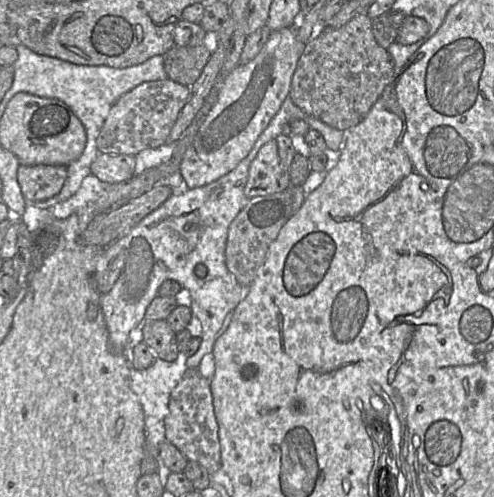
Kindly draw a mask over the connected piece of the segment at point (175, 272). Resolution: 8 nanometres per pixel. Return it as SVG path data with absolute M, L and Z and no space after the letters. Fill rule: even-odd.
M288 96L269 125L260 134L249 154L234 170L208 185L175 192L156 210L139 221L127 235L104 250L97 261L92 280L100 294L100 304L108 330L109 342L114 352L123 354L129 352L132 340L137 336L137 330L145 321L147 307L154 298L158 297L159 287L166 280L174 280L190 292L192 315L196 316L202 325L200 346L197 352L186 360L187 368L198 370L201 359L212 352L214 343L225 330L233 310L245 298L249 290L249 287L239 284L228 271L225 248L231 222L249 201L244 193L244 188L250 165L263 145L283 134L284 124L289 124L293 120L305 121L305 116L306 114ZM197 265L206 267L205 277L198 277L195 274Z

